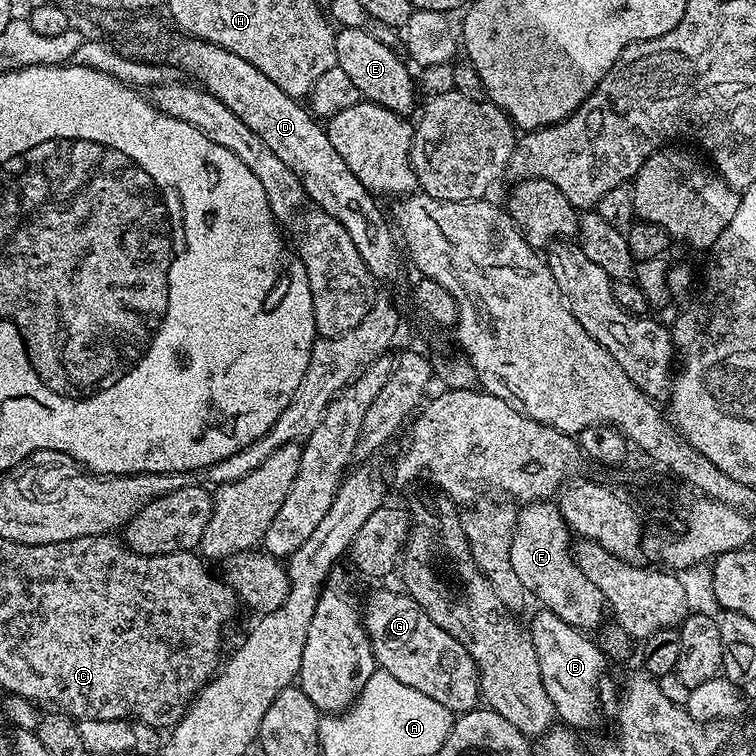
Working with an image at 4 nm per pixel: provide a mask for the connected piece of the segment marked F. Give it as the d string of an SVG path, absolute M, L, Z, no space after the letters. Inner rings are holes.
M550 500L535 501L523 505L517 513L515 524L515 538L511 543L510 562L514 569L514 574L522 584L524 590L529 594L534 594L543 607L558 615L568 625L581 630L592 630L601 625L603 614L606 614L604 595L598 586L594 586L590 578L578 569L575 562L574 548L572 545L572 534L568 524L561 516L560 507Z

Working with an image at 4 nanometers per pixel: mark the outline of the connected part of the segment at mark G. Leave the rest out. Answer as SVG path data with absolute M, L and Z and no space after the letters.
M400 590L376 592L363 601L362 619L377 665L394 674L398 682L422 690L426 698L442 702L442 706L454 714L471 712L481 703L480 672L474 658L466 654L466 646L462 646L458 638L446 634L446 630L442 630L442 626L438 626L438 622L434 622L411 596Z

